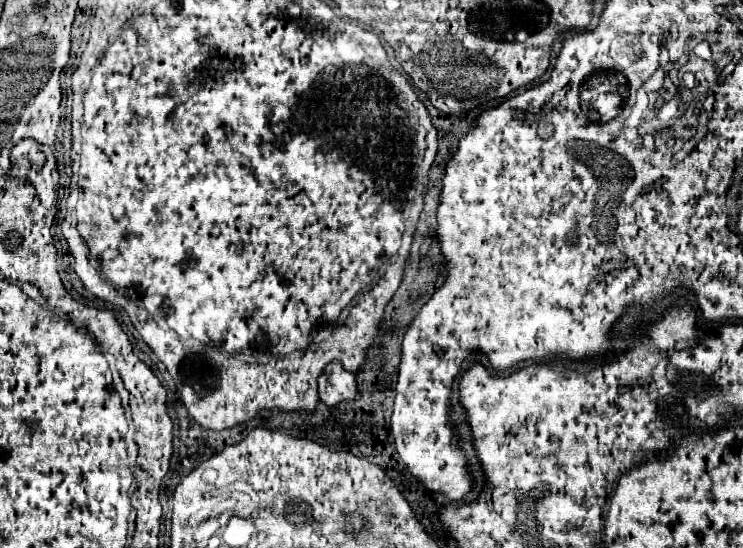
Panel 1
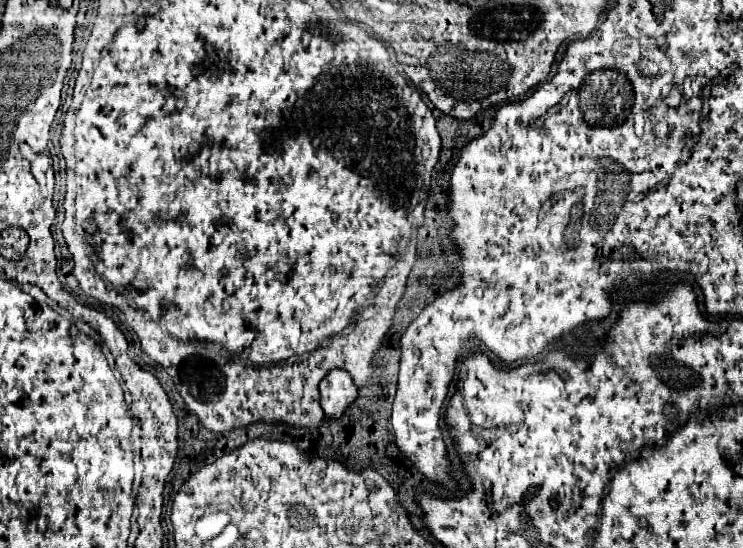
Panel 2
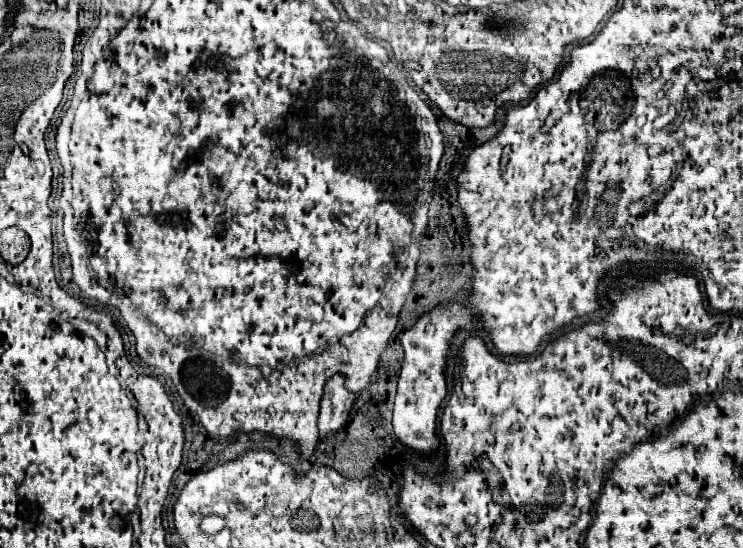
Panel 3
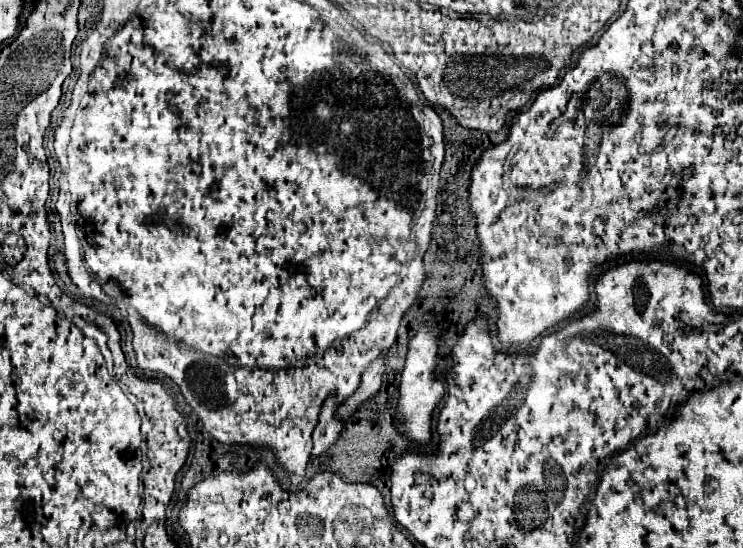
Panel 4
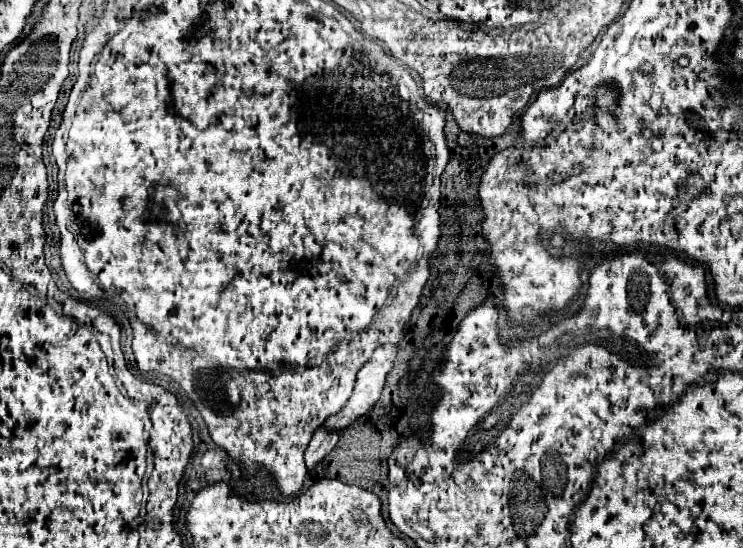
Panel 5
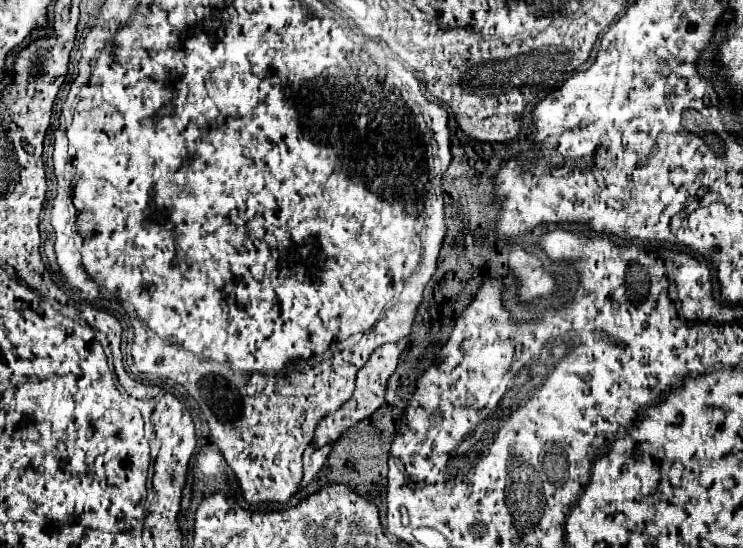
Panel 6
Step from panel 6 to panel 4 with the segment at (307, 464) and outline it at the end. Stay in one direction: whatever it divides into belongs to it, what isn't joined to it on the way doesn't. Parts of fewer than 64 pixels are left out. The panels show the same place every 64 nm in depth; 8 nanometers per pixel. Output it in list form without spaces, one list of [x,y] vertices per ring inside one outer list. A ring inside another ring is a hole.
[[[328,398],[322,412],[320,412],[320,422],[312,432],[314,446],[312,446],[312,456],[310,458],[320,456],[322,452],[326,452],[338,440],[338,434],[342,430],[342,422],[334,416],[336,408],[338,406],[332,402],[332,398]]]

